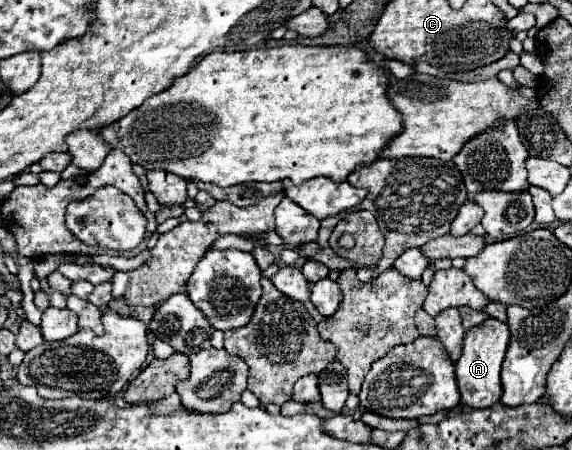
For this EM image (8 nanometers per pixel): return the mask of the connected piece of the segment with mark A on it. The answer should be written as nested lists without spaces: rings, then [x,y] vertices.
[[[487,319],[485,323],[465,333],[461,357],[455,361],[455,375],[457,375],[457,383],[461,391],[461,403],[465,403],[467,407],[487,409],[499,403],[503,393],[499,373],[501,373],[501,363],[503,363],[507,345],[509,345],[509,337],[511,333],[507,329],[507,323],[501,323],[497,319]]]

